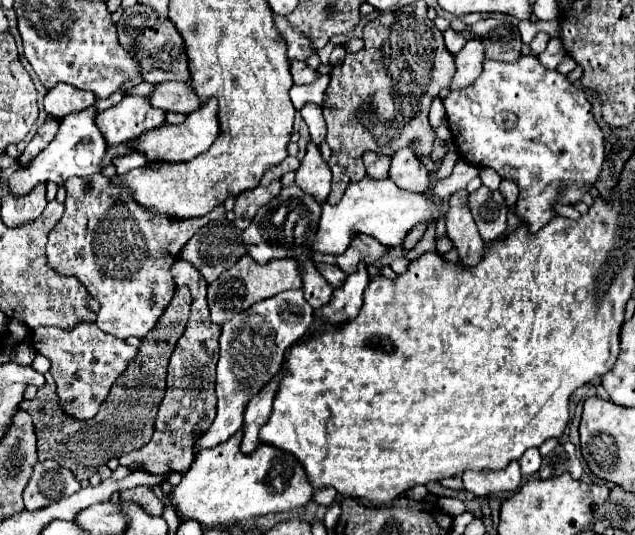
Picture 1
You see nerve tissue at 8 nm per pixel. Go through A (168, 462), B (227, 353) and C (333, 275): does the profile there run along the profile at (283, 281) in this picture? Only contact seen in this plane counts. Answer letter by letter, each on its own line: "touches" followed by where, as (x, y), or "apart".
A: touches (209, 307)
B: touches (261, 301)
C: apart

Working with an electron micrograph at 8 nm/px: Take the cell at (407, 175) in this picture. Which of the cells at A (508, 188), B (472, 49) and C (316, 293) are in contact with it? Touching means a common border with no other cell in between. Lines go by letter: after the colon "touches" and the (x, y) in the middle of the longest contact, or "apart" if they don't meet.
A: apart
B: apart
C: apart

